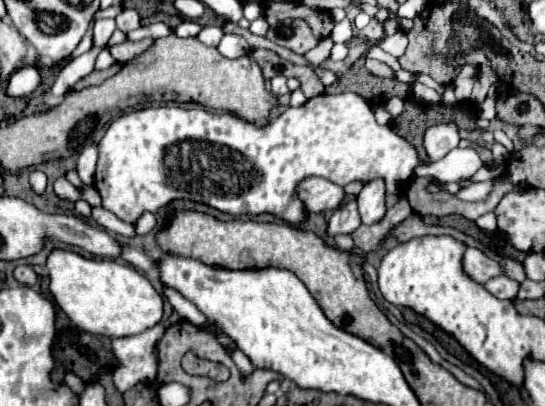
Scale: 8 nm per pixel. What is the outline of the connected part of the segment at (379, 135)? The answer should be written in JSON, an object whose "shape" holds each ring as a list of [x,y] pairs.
{"shape":[[[357,92],[315,96],[299,108],[289,106],[275,122],[263,126],[235,114],[219,116],[203,106],[149,106],[122,114],[108,126],[99,142],[95,188],[101,194],[103,208],[129,224],[135,224],[143,212],[157,212],[173,200],[193,200],[231,216],[277,214],[287,224],[303,226],[309,212],[297,196],[297,186],[305,178],[321,176],[343,187],[355,180],[363,184],[383,180],[389,194],[399,194],[407,176],[419,164],[417,150],[389,126],[379,126],[369,102]]]}

